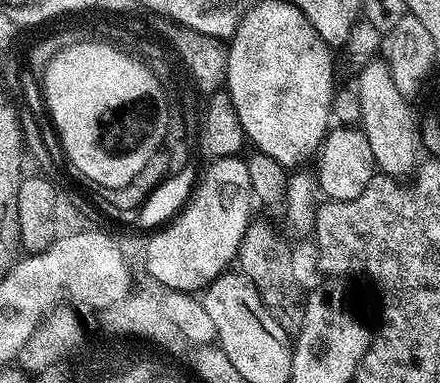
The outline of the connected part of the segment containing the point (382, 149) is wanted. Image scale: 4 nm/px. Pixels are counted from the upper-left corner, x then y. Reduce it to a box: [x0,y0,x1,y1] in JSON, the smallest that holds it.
[356,59,419,178]

